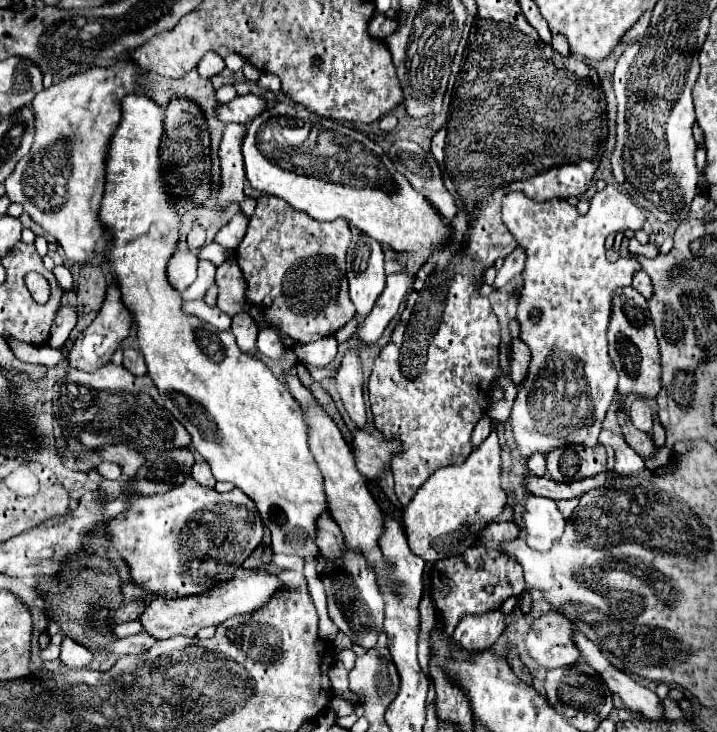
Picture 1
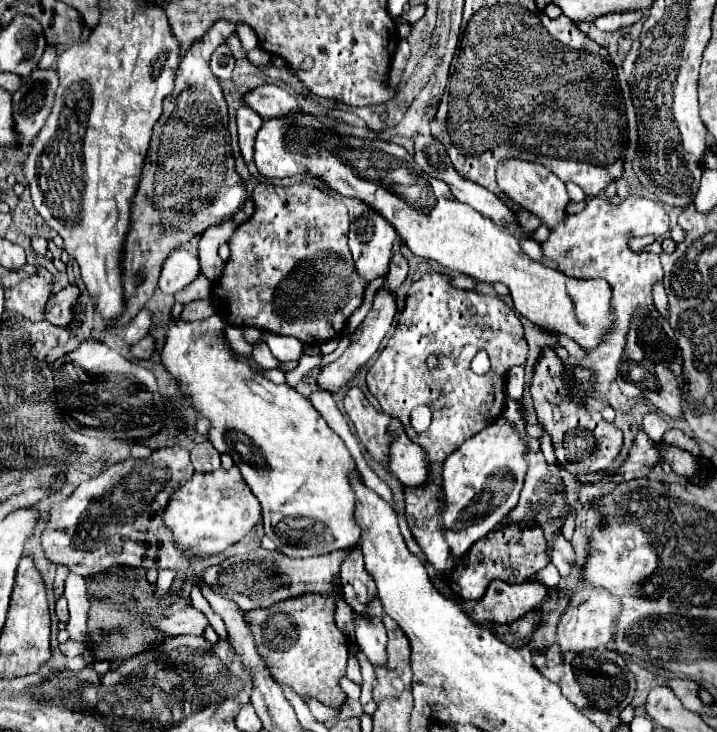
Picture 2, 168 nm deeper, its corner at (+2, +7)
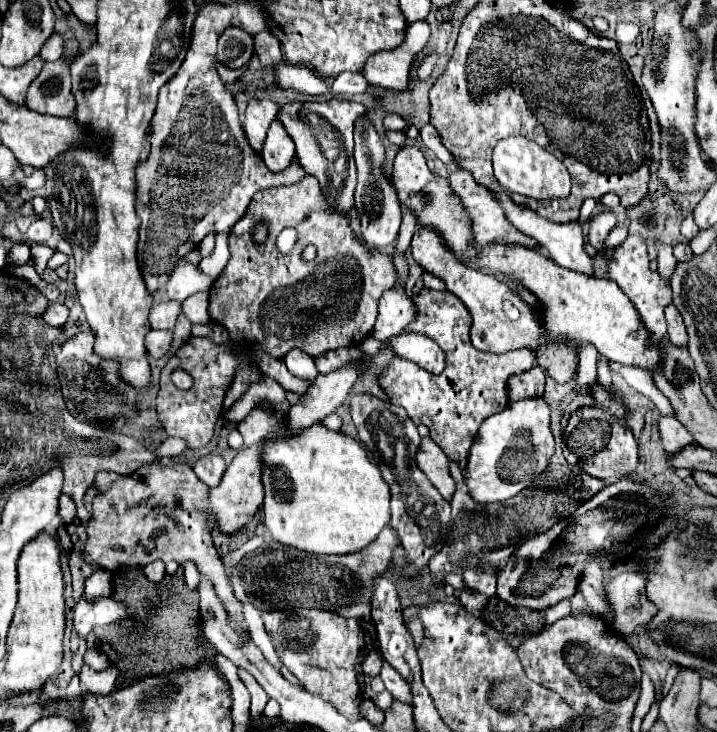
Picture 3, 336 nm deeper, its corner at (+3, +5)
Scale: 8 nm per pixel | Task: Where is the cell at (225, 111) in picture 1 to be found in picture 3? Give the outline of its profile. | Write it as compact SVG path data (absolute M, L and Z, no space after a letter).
M330 100L330 102L290 102L282 104L278 120L284 124L288 136L296 144L296 160L306 174L318 178L326 200L340 212L350 212L356 188L356 164L352 160L352 128L354 120L364 116L364 106L358 102Z

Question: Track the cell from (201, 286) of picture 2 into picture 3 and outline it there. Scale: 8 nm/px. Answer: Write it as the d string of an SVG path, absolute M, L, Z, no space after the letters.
M160 302L160 304L154 304L150 308L150 314L148 314L148 322L150 322L150 328L174 328L176 324L176 318L180 314L180 302Z

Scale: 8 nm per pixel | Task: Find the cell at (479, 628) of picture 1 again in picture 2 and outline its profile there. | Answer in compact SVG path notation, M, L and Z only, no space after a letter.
M495 580L489 584L485 596L477 601L453 599L454 602L465 606L477 622L497 622L511 624L525 616L527 612L539 608L539 604L551 594L551 588L541 582L525 580L521 584L509 584Z

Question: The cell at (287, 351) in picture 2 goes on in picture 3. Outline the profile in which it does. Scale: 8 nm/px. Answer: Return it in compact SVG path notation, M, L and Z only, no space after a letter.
M292 348L292 352L288 352L288 356L284 356L284 364L294 376L306 378L308 382L312 382L318 376L316 366L314 366L314 358L298 348Z

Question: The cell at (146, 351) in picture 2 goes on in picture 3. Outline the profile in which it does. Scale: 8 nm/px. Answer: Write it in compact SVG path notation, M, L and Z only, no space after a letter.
M150 330L146 334L146 352L152 358L162 358L172 344L172 332L170 330Z

